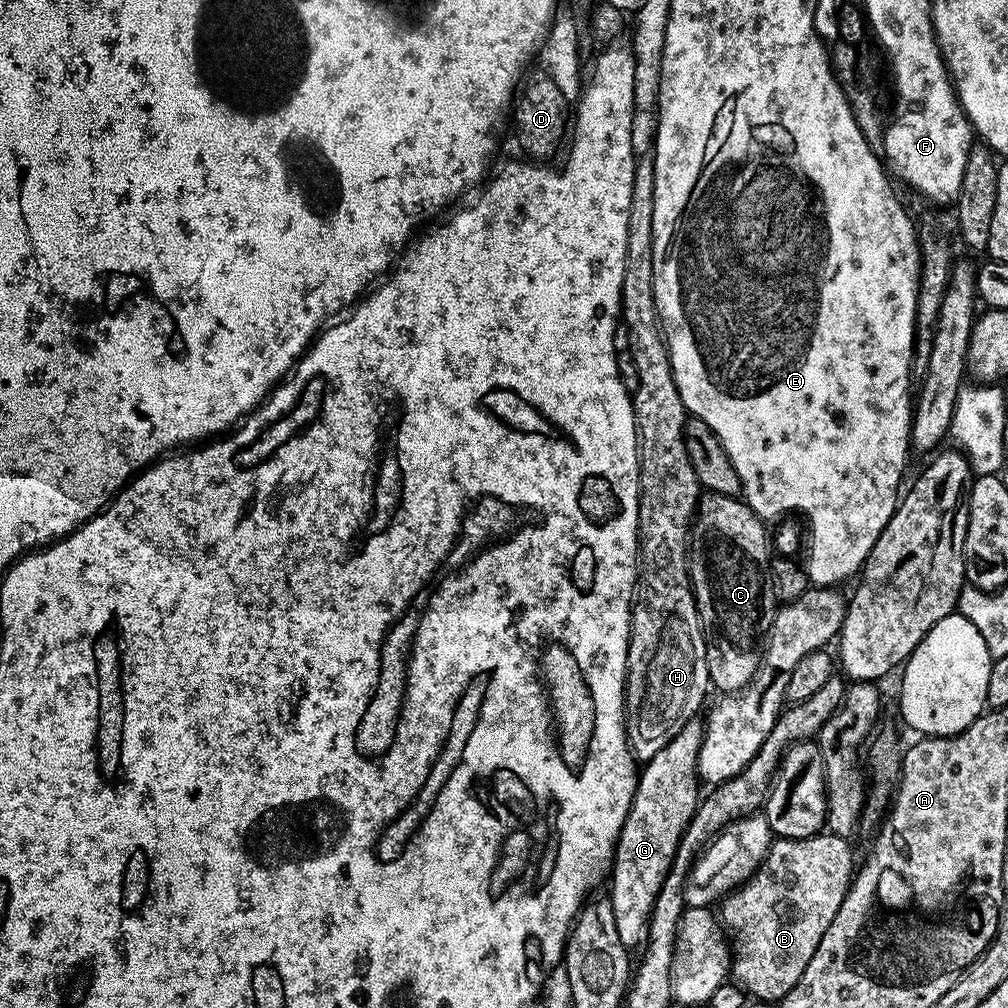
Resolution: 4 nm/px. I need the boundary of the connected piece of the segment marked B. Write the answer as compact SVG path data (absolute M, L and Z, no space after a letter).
M828 830L821 831L819 834L810 838L798 838L797 840L785 840L783 838L773 839L769 852L765 860L761 862L760 868L747 881L740 885L738 890L733 890L723 897L724 916L722 920L736 931L736 944L734 940L734 951L730 956L730 976L735 983L741 985L749 997L757 996L760 1000L772 1000L778 1002L802 978L802 970L806 970L806 965L810 963L810 958L814 958L814 950L818 950L818 942L822 942L822 934L830 930L830 922L834 922L834 914L842 906L846 898L848 888L854 879L854 864L852 868L852 848L840 836L831 836Z

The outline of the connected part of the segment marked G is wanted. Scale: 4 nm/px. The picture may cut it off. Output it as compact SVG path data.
M694 719L682 726L682 730L674 734L674 738L670 738L670 742L666 742L666 746L662 746L654 758L646 761L636 781L636 793L620 837L616 839L610 869L614 926L618 926L618 938L622 938L624 947L629 950L635 949L635 944L639 945L645 939L652 906L701 799L702 792L696 789L696 760L703 741L704 724Z

